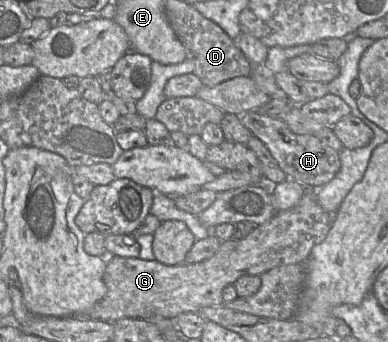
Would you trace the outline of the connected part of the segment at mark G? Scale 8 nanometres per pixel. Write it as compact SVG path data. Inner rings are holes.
M306 188L300 201L291 209L276 212L267 222L255 228L241 240L222 242L218 251L209 259L199 263L181 265L166 265L157 260L143 260L139 257L111 256L106 262L104 283L106 295L90 310L87 318L114 323L123 318L141 318L148 320L164 317L175 320L182 313L198 313L205 307L223 304L222 291L228 285L243 275L258 275L281 265L304 264L312 248L325 240L336 213L325 211L319 204L316 189Z

